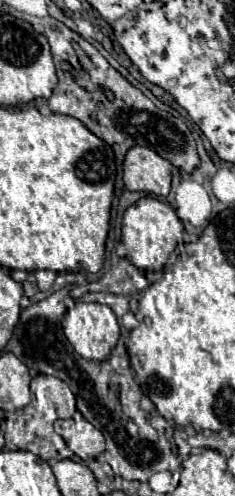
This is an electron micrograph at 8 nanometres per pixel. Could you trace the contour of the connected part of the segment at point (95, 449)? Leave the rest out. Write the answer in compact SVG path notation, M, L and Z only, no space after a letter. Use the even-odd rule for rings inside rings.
M80 413L72 419L56 421L54 429L82 461L92 461L104 453L104 435Z

